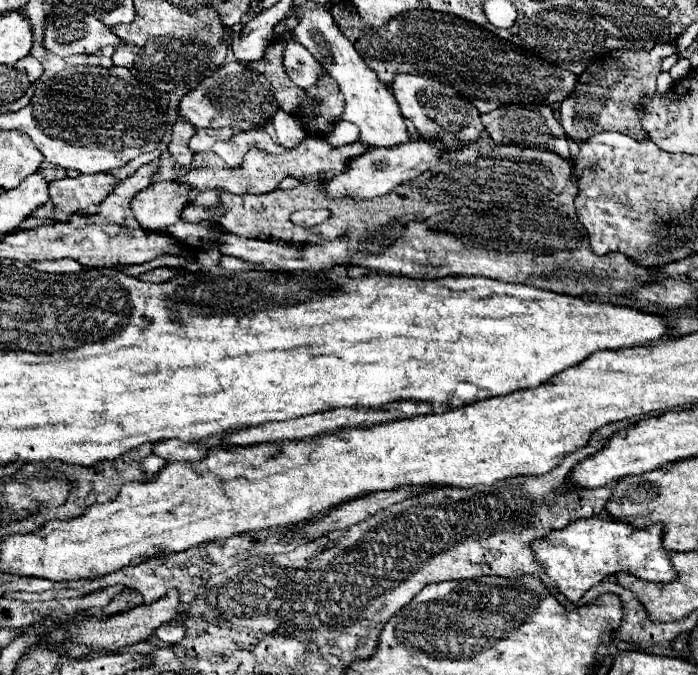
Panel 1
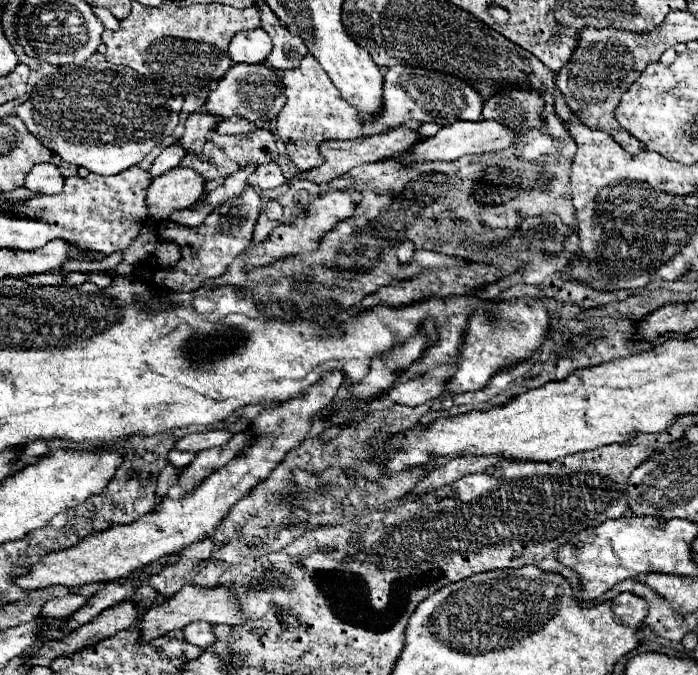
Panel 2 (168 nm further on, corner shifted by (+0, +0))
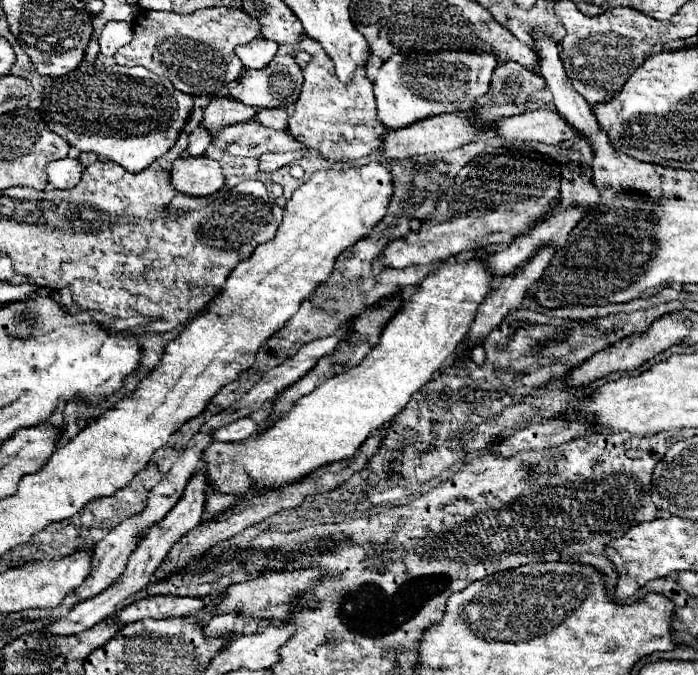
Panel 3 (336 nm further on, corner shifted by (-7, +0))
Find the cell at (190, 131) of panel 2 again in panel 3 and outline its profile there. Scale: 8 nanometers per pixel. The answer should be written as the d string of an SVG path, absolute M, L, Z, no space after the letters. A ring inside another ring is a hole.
M223 96L223 98L213 98L203 114L203 122L201 126L205 126L207 130L211 130L213 134L217 134L221 128L229 126L229 124L237 124L237 122L247 122L253 120L255 114L259 112L259 108L255 106L245 106L243 102L231 98L231 96Z

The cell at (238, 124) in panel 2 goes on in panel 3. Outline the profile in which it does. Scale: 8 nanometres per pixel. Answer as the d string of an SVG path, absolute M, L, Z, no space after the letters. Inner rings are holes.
M271 108L271 110L261 110L259 116L255 116L255 120L267 128L277 128L277 130L285 130L287 128L287 110L285 108Z

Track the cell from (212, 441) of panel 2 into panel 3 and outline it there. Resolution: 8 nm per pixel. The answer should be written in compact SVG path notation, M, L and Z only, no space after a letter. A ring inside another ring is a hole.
M245 416L245 418L239 418L227 426L221 426L217 432L215 432L215 440L217 442L235 442L235 440L245 440L249 436L253 436L255 432L259 430L259 424Z

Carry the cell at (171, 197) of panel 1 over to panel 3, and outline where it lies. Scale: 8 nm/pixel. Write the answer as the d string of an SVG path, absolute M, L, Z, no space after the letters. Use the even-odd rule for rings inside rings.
M179 158L173 164L173 180L177 192L187 196L209 196L221 188L225 188L225 176L221 172L221 164L211 158Z

